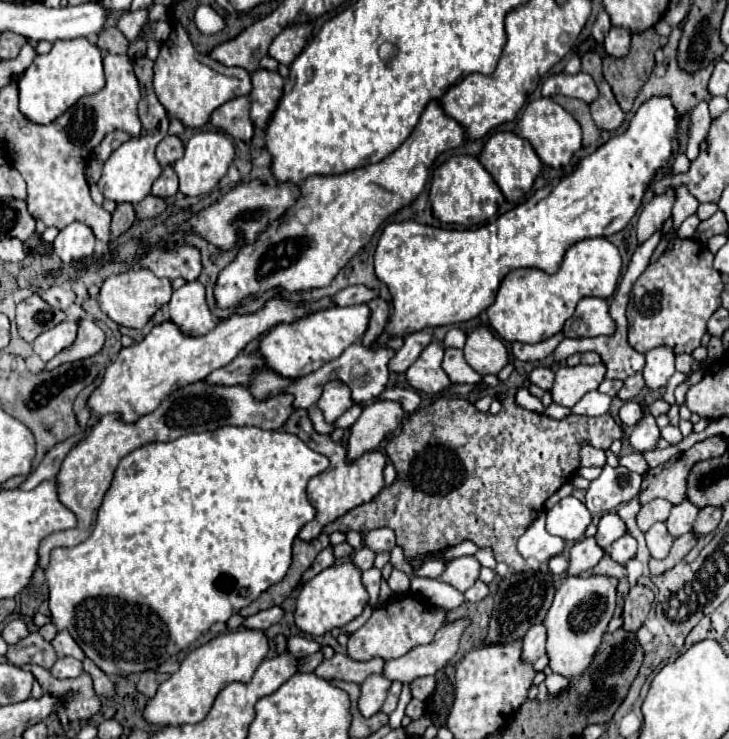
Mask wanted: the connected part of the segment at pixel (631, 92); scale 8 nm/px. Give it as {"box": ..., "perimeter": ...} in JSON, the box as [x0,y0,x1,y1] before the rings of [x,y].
{"box":[603,27,661,111],"perimeter":[[[651,27],[643,33],[631,35],[631,49],[627,57],[603,59],[603,75],[623,111],[631,111],[639,89],[649,79],[655,65],[655,51],[661,43],[661,35]]]}

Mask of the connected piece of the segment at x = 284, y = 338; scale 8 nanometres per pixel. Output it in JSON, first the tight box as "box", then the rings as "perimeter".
{"box":[259,305,371,377],"perimeter":[[[351,305],[351,307],[329,307],[323,311],[315,311],[295,323],[275,325],[259,345],[259,353],[267,361],[267,367],[275,369],[275,373],[285,377],[303,377],[317,371],[321,365],[341,357],[341,353],[361,341],[367,331],[371,317],[371,309],[367,305]]]}

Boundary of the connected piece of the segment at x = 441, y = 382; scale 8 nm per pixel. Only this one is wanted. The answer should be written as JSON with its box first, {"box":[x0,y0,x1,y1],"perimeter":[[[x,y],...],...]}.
{"box":[407,341,451,393],"perimeter":[[[437,341],[429,343],[423,353],[419,355],[419,359],[407,369],[407,381],[411,383],[413,389],[417,391],[425,391],[425,393],[439,393],[439,391],[447,391],[447,387],[451,385],[445,371],[441,369],[441,359],[443,359],[445,347]]]}

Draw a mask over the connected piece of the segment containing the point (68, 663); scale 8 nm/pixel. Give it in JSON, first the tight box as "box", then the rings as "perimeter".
{"box":[51,657,83,679],"perimeter":[[[61,657],[55,661],[55,665],[51,667],[51,675],[59,677],[59,679],[69,679],[69,677],[77,677],[83,673],[83,665],[81,661],[73,659],[73,657]]]}

